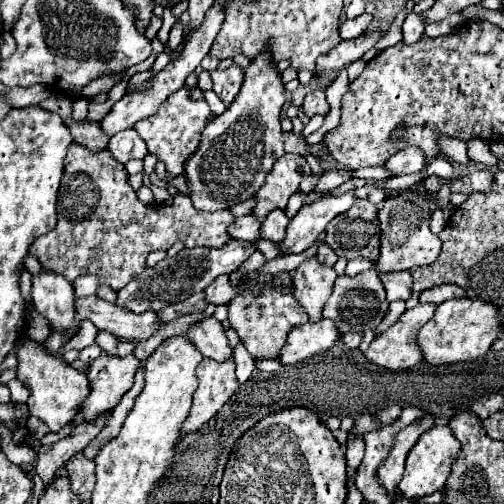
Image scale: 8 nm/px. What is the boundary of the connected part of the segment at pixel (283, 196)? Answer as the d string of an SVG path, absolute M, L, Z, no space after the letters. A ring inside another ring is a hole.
M284 154L254 196L256 208L252 210L252 214L256 216L256 220L264 222L266 216L276 208L284 210L288 198L296 192L296 186L308 174L310 174L310 166L306 158L298 154Z

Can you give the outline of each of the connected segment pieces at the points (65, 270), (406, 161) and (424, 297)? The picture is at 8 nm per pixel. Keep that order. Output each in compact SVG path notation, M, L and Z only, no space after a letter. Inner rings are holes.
M78 144L68 148L68 156L64 160L64 178L58 192L58 224L52 232L36 238L30 246L30 254L34 254L40 264L52 272L66 276L66 280L74 282L80 274L92 272L98 274L102 282L106 282L112 290L122 290L130 280L146 268L146 258L154 250L168 250L174 242L182 240L186 248L194 246L208 246L220 248L228 242L226 228L234 222L234 216L226 212L196 212L189 196L176 194L176 202L171 205L146 206L136 198L136 192L128 186L128 174L120 162L114 160L110 150L104 152L90 152Z
M408 146L396 152L384 166L394 174L410 174L410 172L420 172L424 168L424 162L426 162L424 152L418 146Z
M440 284L440 286L434 286L434 288L428 288L420 294L420 304L442 304L446 300L452 300L452 298L464 298L466 292L454 284Z

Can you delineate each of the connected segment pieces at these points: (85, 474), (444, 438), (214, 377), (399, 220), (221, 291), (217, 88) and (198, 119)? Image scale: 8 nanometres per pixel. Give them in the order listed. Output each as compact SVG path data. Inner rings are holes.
M76 452L66 462L66 470L70 472L72 492L76 492L82 502L90 498L94 488L94 460L88 460L82 452Z
M434 426L428 432L424 432L424 436L416 442L416 446L410 450L406 458L406 472L400 482L400 490L404 490L404 498L416 500L436 490L442 490L444 482L448 480L454 456L458 452L460 452L460 444L456 442L454 434L448 432L448 426Z
M204 358L196 370L198 374L198 390L194 394L194 404L180 428L180 436L200 430L212 416L220 412L220 408L230 400L230 396L238 388L238 380L234 374L234 360L228 362L212 362Z
M410 190L392 194L382 202L380 208L380 228L382 228L382 248L380 258L376 262L378 272L398 272L398 270L410 270L412 266L426 266L432 264L440 254L440 238L430 232L430 202L414 194Z
M224 274L212 282L212 286L206 288L206 300L212 304L228 304L232 302L240 292L240 286L230 284L230 278Z
M232 64L226 70L212 70L210 76L212 76L212 84L214 84L212 90L218 94L218 98L226 106L230 106L242 86L242 80L244 80L242 68L238 64Z
M184 86L178 92L170 94L164 100L164 104L158 108L156 114L136 122L134 130L146 142L148 154L154 154L160 162L164 162L168 176L176 178L176 176L184 174L186 160L196 152L198 142L200 142L200 134L206 128L208 118L210 118L210 106L206 104L206 100L204 98L200 98L200 100L190 98L190 90Z

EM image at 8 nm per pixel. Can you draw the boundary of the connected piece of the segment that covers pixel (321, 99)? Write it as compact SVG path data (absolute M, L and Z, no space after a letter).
M314 90L314 92L310 92L310 94L304 98L302 108L304 108L304 114L306 114L308 118L312 118L312 116L316 116L316 114L326 116L326 114L330 112L330 106L328 106L328 102L326 102L324 90Z

